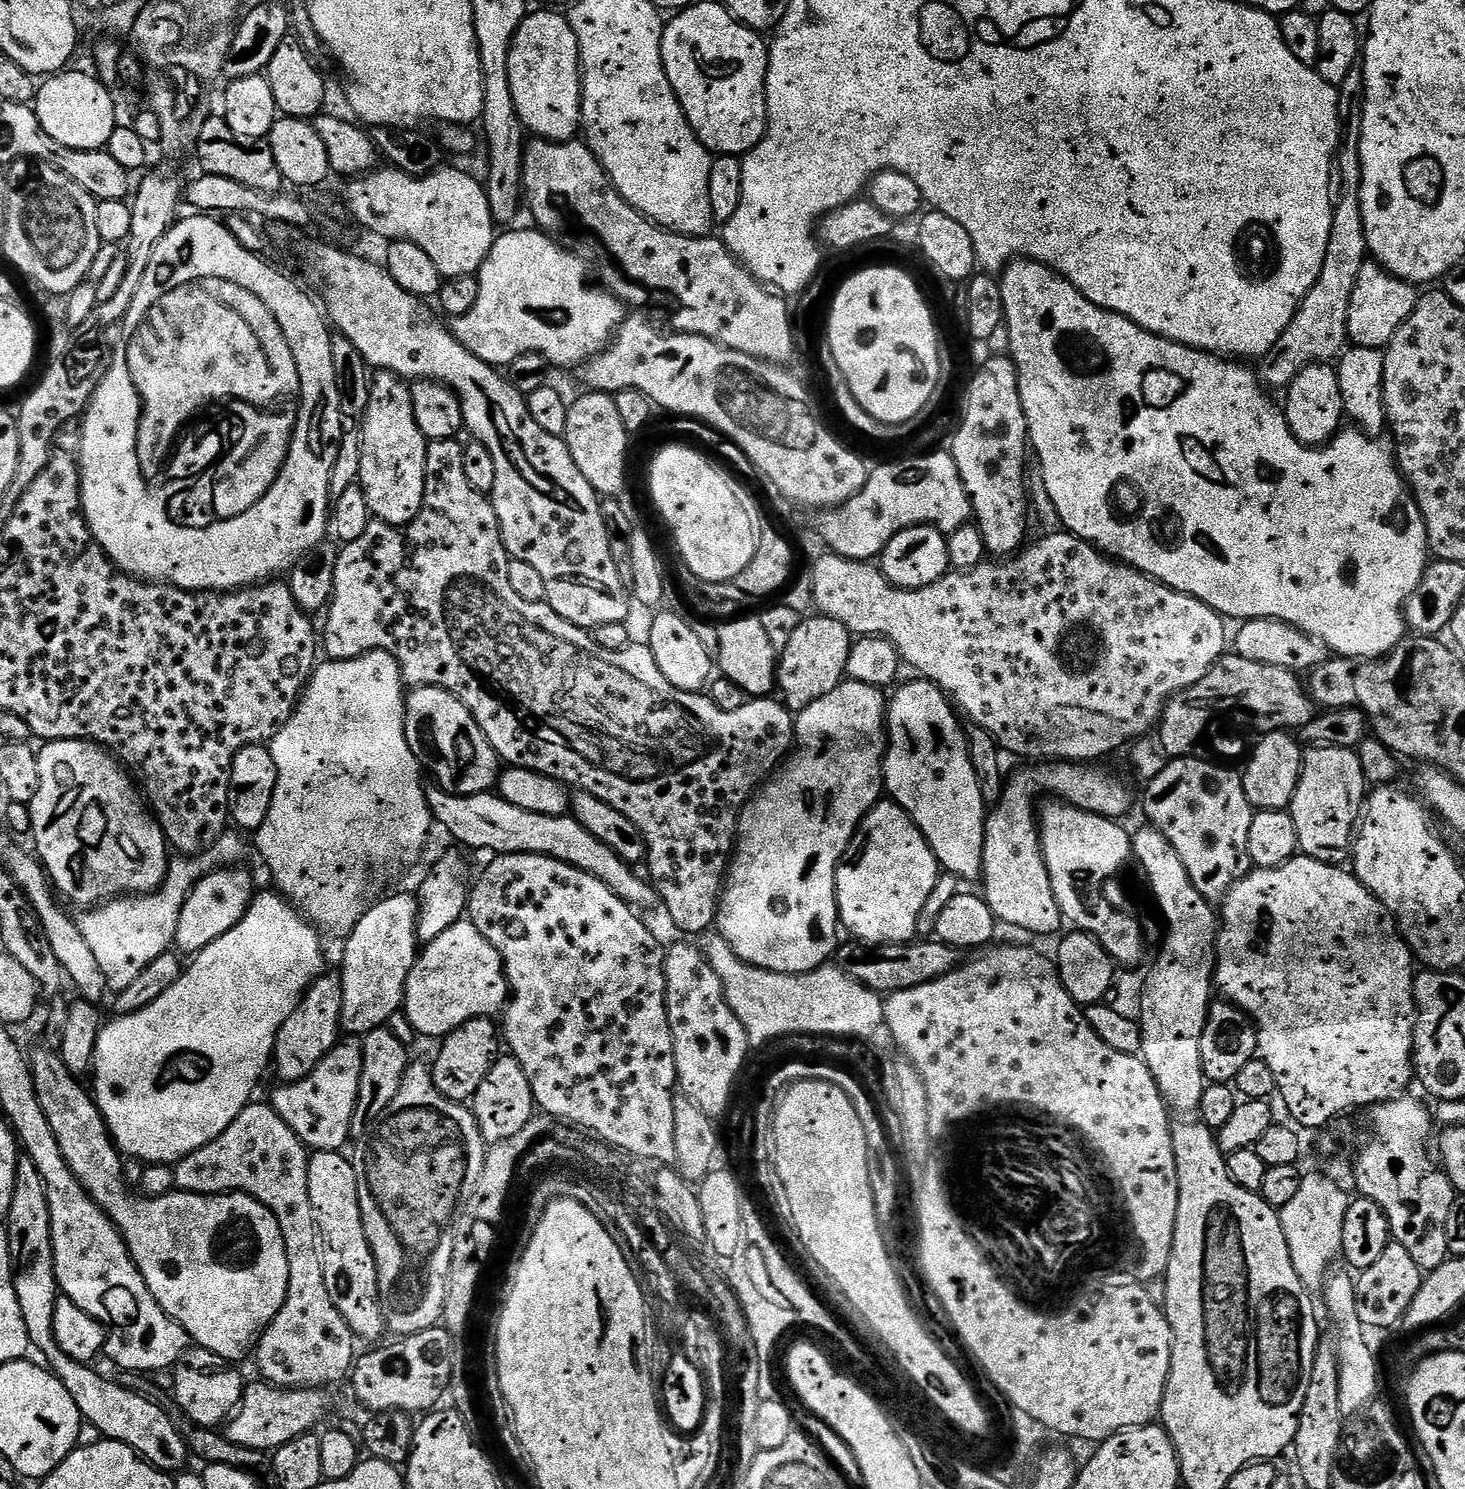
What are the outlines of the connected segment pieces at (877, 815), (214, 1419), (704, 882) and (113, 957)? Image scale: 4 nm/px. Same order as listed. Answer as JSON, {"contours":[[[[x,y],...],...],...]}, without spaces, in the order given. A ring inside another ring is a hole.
{"contours":[[[[884,798],[877,803],[875,808],[869,810],[867,816],[860,822],[860,827],[856,829],[852,836],[852,841],[848,843],[848,849],[844,851],[844,858],[836,868],[836,905],[840,911],[840,924],[848,927],[853,932],[857,941],[865,944],[906,944],[917,935],[916,927],[918,918],[922,914],[922,906],[926,906],[926,898],[934,891],[934,886],[938,878],[942,875],[940,863],[936,860],[935,854],[930,850],[926,838],[918,830],[918,826],[906,814],[906,810],[901,804],[893,802],[891,799]]],[[[199,1346],[189,1347],[174,1368],[176,1403],[195,1423],[204,1428],[215,1429],[217,1426],[223,1425],[240,1407],[240,1399],[244,1396],[246,1379],[244,1380],[243,1374],[236,1368],[239,1367],[233,1361],[222,1358],[210,1350]]],[[[459,439],[433,440],[429,443],[426,454],[426,474],[424,475],[424,505],[420,513],[413,518],[407,526],[387,524],[381,520],[373,519],[370,526],[366,526],[366,534],[354,542],[343,545],[339,549],[334,566],[334,590],[332,602],[326,609],[328,621],[322,628],[322,648],[329,660],[353,660],[366,652],[389,652],[396,659],[401,672],[404,673],[404,683],[408,686],[427,686],[430,688],[444,688],[450,694],[458,697],[470,710],[474,722],[478,722],[486,738],[494,746],[497,756],[505,765],[513,768],[529,768],[541,772],[544,776],[553,776],[565,786],[581,792],[594,794],[594,798],[602,798],[614,810],[622,810],[638,830],[646,838],[648,858],[646,868],[652,871],[651,879],[655,881],[654,887],[658,893],[662,908],[668,911],[668,916],[684,932],[704,932],[715,925],[716,912],[720,909],[720,894],[730,867],[730,857],[734,852],[736,843],[736,825],[740,822],[740,814],[746,805],[753,799],[754,793],[781,767],[782,761],[791,753],[794,747],[794,716],[783,703],[776,698],[749,699],[742,710],[718,710],[714,706],[711,695],[699,692],[683,692],[666,682],[666,674],[658,670],[658,662],[654,662],[654,654],[647,643],[629,643],[627,648],[619,648],[616,652],[606,650],[596,644],[595,639],[587,629],[578,627],[574,623],[566,622],[548,603],[526,602],[510,586],[510,570],[508,569],[509,555],[506,546],[500,537],[498,514],[494,510],[491,499],[485,493],[474,490],[470,486],[470,478],[466,478],[466,461],[462,458],[464,444]],[[598,662],[606,664],[612,662],[622,670],[628,670],[642,682],[654,686],[658,696],[664,700],[668,696],[668,704],[682,714],[682,728],[640,728],[630,726],[630,718],[622,718],[620,710],[614,714],[614,704],[604,694],[604,686],[598,682]]],[[[225,831],[219,842],[203,853],[199,858],[176,858],[168,865],[168,876],[163,886],[147,894],[132,894],[127,898],[113,898],[91,910],[81,911],[78,923],[82,930],[82,938],[94,950],[94,958],[98,958],[98,966],[102,966],[104,983],[116,980],[114,986],[120,986],[120,976],[126,964],[126,952],[130,946],[146,948],[150,942],[156,942],[161,950],[166,952],[173,947],[178,926],[178,914],[186,902],[190,891],[190,882],[195,882],[213,871],[217,866],[236,866],[241,863],[244,856],[243,835],[235,831]],[[233,832],[233,833],[232,833]],[[108,964],[108,966],[103,966]],[[106,970],[108,972],[106,973]]]]}

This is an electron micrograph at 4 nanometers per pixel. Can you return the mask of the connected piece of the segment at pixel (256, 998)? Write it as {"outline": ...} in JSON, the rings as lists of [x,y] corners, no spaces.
{"outline":[[[261,891],[253,896],[252,905],[246,910],[242,922],[238,922],[238,926],[234,926],[234,930],[230,930],[230,934],[222,934],[222,938],[218,938],[218,942],[210,942],[210,946],[202,949],[189,963],[193,964],[189,968],[187,965],[181,971],[178,982],[174,982],[174,986],[170,986],[170,990],[166,990],[166,994],[162,994],[162,998],[150,1002],[150,1006],[146,1006],[134,1014],[112,1018],[109,1024],[107,1021],[101,1027],[94,1061],[94,1073],[96,1072],[94,1099],[101,1114],[104,1115],[108,1133],[112,1135],[113,1142],[125,1157],[142,1160],[146,1165],[167,1164],[172,1166],[182,1158],[189,1156],[194,1150],[198,1150],[214,1138],[218,1138],[218,1134],[222,1134],[226,1130],[226,1126],[230,1126],[230,1122],[234,1122],[234,1118],[238,1118],[240,1111],[248,1107],[253,1099],[252,1091],[255,1090],[256,1083],[263,1078],[267,1068],[269,1071],[274,1060],[276,1039],[282,1022],[286,1022],[286,1018],[290,1018],[290,1014],[294,1014],[294,1010],[300,1005],[304,995],[308,993],[308,987],[315,980],[320,979],[325,971],[324,948],[320,945],[321,933],[300,915],[295,904],[285,900],[279,891],[271,891]]]}

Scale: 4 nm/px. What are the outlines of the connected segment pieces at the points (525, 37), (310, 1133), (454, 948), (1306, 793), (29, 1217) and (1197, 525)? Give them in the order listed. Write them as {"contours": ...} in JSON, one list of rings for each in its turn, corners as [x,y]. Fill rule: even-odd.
{"contours":[[[[529,11],[512,39],[510,54],[510,91],[514,94],[514,106],[518,106],[518,118],[533,137],[563,142],[571,140],[581,131],[580,94],[582,73],[578,38],[570,26],[567,15],[556,12]]],[[[344,1038],[333,1048],[332,1053],[312,1071],[309,1076],[293,1084],[281,1083],[280,1089],[270,1097],[272,1109],[298,1134],[304,1147],[312,1152],[339,1152],[345,1146],[348,1135],[352,1132],[352,1120],[357,1119],[356,1103],[358,1102],[358,1086],[362,1082],[362,1058],[364,1046],[359,1039]]],[[[465,918],[450,926],[450,930],[442,930],[438,938],[423,945],[422,951],[416,957],[416,965],[408,975],[402,1011],[410,1018],[410,1022],[421,1037],[443,1038],[466,1022],[495,1017],[495,1012],[497,1015],[503,1009],[509,995],[508,979],[504,976],[504,963],[498,950],[494,950],[494,946],[490,946],[490,942],[482,938],[482,934],[471,920]]],[[[1312,746],[1303,753],[1300,761],[1300,777],[1294,790],[1290,811],[1294,818],[1294,830],[1298,830],[1300,852],[1323,864],[1343,865],[1349,859],[1354,843],[1354,833],[1366,803],[1370,785],[1364,777],[1359,755],[1350,748],[1325,748]]],[[[27,1154],[21,1155],[18,1162],[14,1199],[10,1202],[6,1227],[10,1238],[14,1290],[18,1294],[18,1306],[22,1306],[29,1345],[45,1356],[43,1359],[47,1367],[59,1378],[62,1386],[70,1390],[70,1398],[74,1398],[74,1406],[78,1406],[81,1417],[94,1425],[101,1437],[129,1444],[139,1456],[162,1472],[179,1473],[187,1465],[184,1463],[190,1460],[188,1446],[157,1401],[124,1389],[116,1384],[115,1379],[103,1380],[92,1366],[71,1360],[54,1338],[54,1306],[58,1289],[54,1270],[54,1242],[50,1230],[50,1202],[46,1202],[42,1174],[38,1174],[38,1169]]],[[[1027,258],[1013,260],[1004,269],[999,277],[999,281],[1000,289],[1002,290],[1002,302],[1004,303],[1004,324],[1008,329],[1010,359],[1016,365],[1020,397],[1022,398],[1024,413],[1028,419],[1030,448],[1034,456],[1040,459],[1041,473],[1039,472],[1039,475],[1046,486],[1046,494],[1054,506],[1059,523],[1067,531],[1071,532],[1073,536],[1077,536],[1080,540],[1085,540],[1086,543],[1099,548],[1101,552],[1107,554],[1111,559],[1122,564],[1130,564],[1133,568],[1137,568],[1139,572],[1144,572],[1152,577],[1153,580],[1161,580],[1167,588],[1173,588],[1175,592],[1193,596],[1204,604],[1209,604],[1214,611],[1220,613],[1225,618],[1233,616],[1236,622],[1246,620],[1281,620],[1298,630],[1302,630],[1306,634],[1310,634],[1315,640],[1320,640],[1328,647],[1329,653],[1345,660],[1359,660],[1361,662],[1365,660],[1379,660],[1387,657],[1388,653],[1394,651],[1399,646],[1401,640],[1405,639],[1406,636],[1404,602],[1410,598],[1410,594],[1414,594],[1414,586],[1418,586],[1418,582],[1422,582],[1424,569],[1430,563],[1430,553],[1428,550],[1426,522],[1422,518],[1419,506],[1416,504],[1416,497],[1412,495],[1404,477],[1400,475],[1400,469],[1394,461],[1393,453],[1389,449],[1387,452],[1384,448],[1376,448],[1377,441],[1365,436],[1359,430],[1351,430],[1352,432],[1341,430],[1328,443],[1319,446],[1309,446],[1298,442],[1298,438],[1294,438],[1294,434],[1290,430],[1287,418],[1284,417],[1281,405],[1277,401],[1275,404],[1267,396],[1269,393],[1262,387],[1261,381],[1253,369],[1251,372],[1250,369],[1243,368],[1240,365],[1243,363],[1237,362],[1235,359],[1213,356],[1210,352],[1199,352],[1196,348],[1156,336],[1153,332],[1147,332],[1142,326],[1130,322],[1130,318],[1120,316],[1117,312],[1111,312],[1105,308],[1099,308],[1097,304],[1087,300],[1068,279],[1058,275],[1054,269],[1047,268],[1044,264],[1039,264],[1037,260]]]]}

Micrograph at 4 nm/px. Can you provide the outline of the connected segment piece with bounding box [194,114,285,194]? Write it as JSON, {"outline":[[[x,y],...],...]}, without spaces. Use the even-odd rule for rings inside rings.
{"outline":[[[212,114],[206,122],[201,137],[198,138],[194,156],[196,160],[200,159],[201,173],[234,178],[234,182],[248,186],[250,190],[276,194],[281,191],[280,187],[285,183],[278,170],[278,162],[274,162],[274,154],[267,139],[255,140],[242,138],[242,134],[234,134],[234,130],[230,130],[227,120],[220,114]]]}

